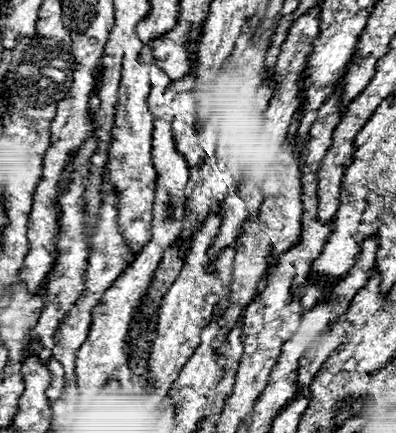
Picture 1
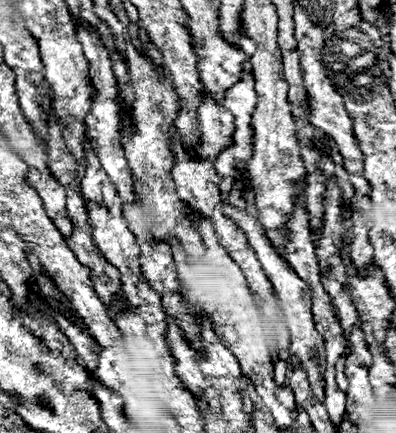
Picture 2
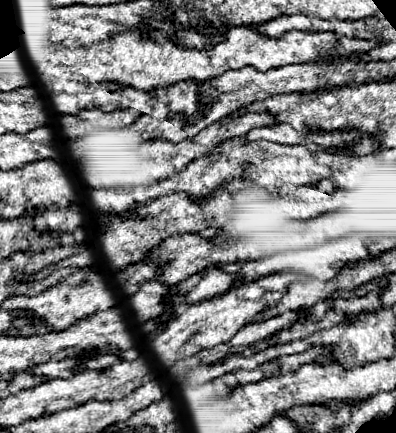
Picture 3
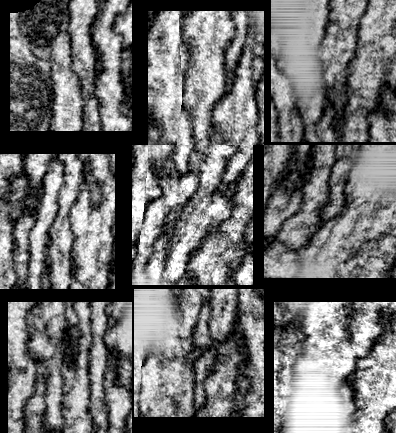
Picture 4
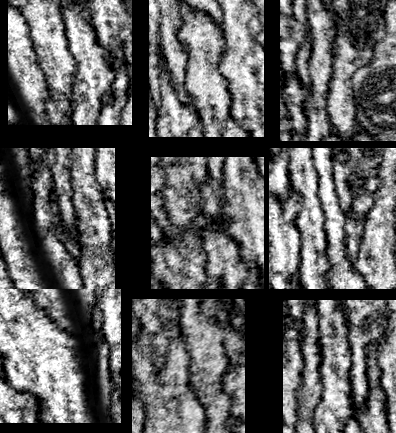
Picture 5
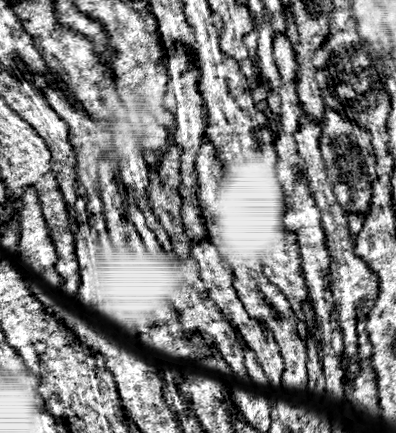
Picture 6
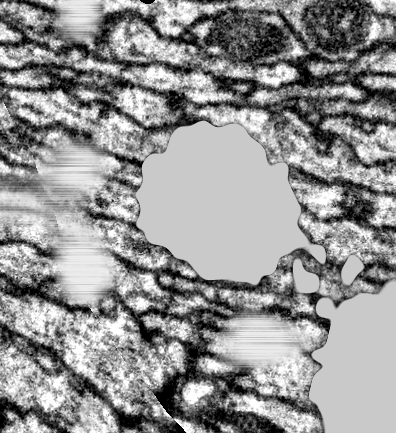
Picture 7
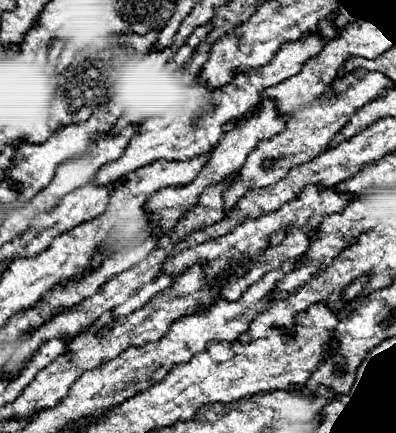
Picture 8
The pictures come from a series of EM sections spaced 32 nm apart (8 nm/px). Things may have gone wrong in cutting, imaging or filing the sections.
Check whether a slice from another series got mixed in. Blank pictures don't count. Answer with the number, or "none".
none

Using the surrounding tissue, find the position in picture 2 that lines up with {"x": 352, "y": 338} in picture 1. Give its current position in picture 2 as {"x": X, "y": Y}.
{"x": 37, "y": 349}

